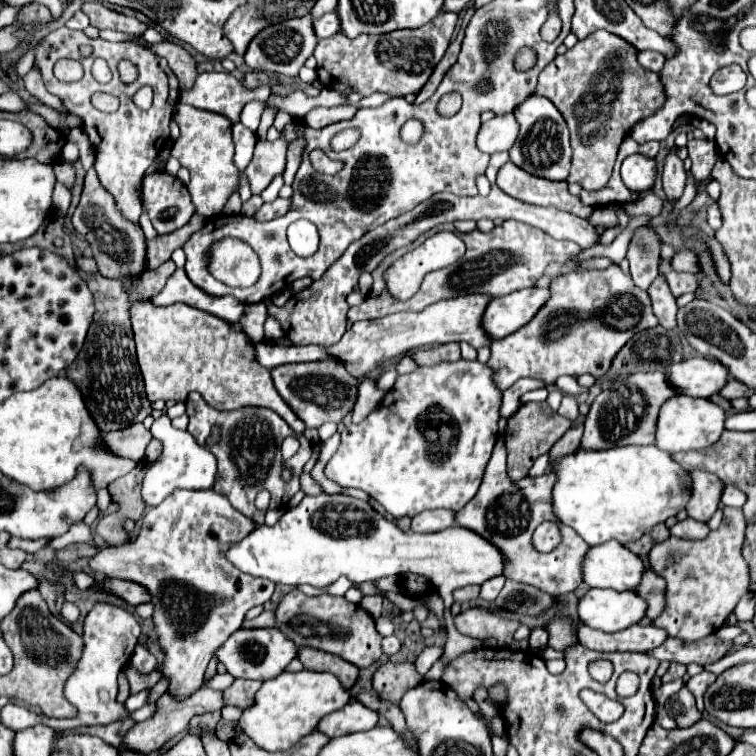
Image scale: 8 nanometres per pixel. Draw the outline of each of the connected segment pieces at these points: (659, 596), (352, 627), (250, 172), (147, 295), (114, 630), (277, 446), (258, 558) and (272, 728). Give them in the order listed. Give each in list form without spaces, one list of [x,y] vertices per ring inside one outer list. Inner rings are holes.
[[[645,571],[641,577],[641,583],[635,587],[635,593],[639,597],[643,597],[647,601],[647,617],[655,619],[663,607],[665,607],[665,581],[657,575],[653,575],[653,571]]]
[[[291,591],[283,597],[277,607],[277,627],[297,645],[297,647],[315,647],[337,655],[355,667],[363,669],[379,661],[381,657],[381,635],[375,629],[373,617],[359,605],[349,603],[345,597],[307,597],[301,591]]]
[[[279,137],[277,141],[265,141],[259,143],[253,161],[247,165],[247,169],[243,171],[243,175],[249,179],[251,185],[251,193],[259,195],[275,175],[283,173],[285,169],[285,153],[287,153],[287,141],[283,137]],[[267,145],[267,149],[265,149]]]
[[[165,261],[153,271],[143,271],[141,275],[133,275],[131,289],[123,285],[123,279],[105,279],[99,273],[83,273],[79,275],[87,281],[93,297],[95,297],[95,315],[89,327],[87,339],[73,361],[67,367],[67,377],[77,385],[83,395],[85,407],[99,431],[115,431],[121,427],[129,427],[133,423],[141,423],[147,415],[151,415],[151,403],[145,399],[145,387],[141,379],[141,371],[135,357],[135,341],[129,319],[129,309],[139,299],[151,299],[157,295],[171,273],[175,271],[173,261]]]
[[[107,603],[95,605],[83,623],[83,641],[85,641],[83,655],[81,655],[73,675],[69,675],[69,679],[65,681],[65,695],[67,695],[69,703],[77,707],[77,715],[73,719],[49,719],[49,717],[41,717],[27,707],[11,701],[1,711],[1,723],[13,731],[21,731],[21,729],[37,725],[37,723],[45,723],[53,729],[73,729],[73,727],[81,727],[81,725],[89,725],[89,723],[107,725],[107,723],[127,717],[129,713],[125,711],[125,707],[115,701],[115,697],[117,697],[115,663],[123,663],[123,661],[115,661],[115,655],[131,655],[133,647],[139,641],[139,635],[141,635],[139,621],[129,611],[125,611],[123,607],[117,607],[117,605],[107,605]]]
[[[191,393],[187,397],[185,405],[187,405],[187,415],[189,415],[187,431],[197,439],[199,445],[209,447],[209,451],[217,457],[219,471],[217,471],[213,489],[217,493],[225,495],[231,501],[231,505],[235,509],[239,509],[243,515],[247,515],[251,519],[259,519],[259,525],[263,523],[263,513],[257,513],[253,501],[261,489],[269,489],[269,493],[271,493],[269,509],[287,507],[289,499],[299,491],[299,475],[301,475],[303,465],[309,461],[311,449],[313,449],[311,441],[307,441],[303,435],[297,435],[301,447],[295,453],[295,457],[291,457],[287,463],[283,463],[281,461],[281,443],[285,437],[293,435],[293,431],[275,411],[265,409],[265,407],[241,407],[241,409],[233,409],[233,411],[215,411],[201,399],[199,393]],[[213,425],[221,427],[219,441],[213,445],[207,445]],[[283,467],[289,467],[293,471],[289,481],[281,479]]]
[[[319,493],[313,497],[305,497],[297,507],[289,509],[275,527],[261,525],[257,527],[247,539],[233,545],[229,549],[229,561],[235,563],[241,571],[253,575],[253,577],[265,577],[273,583],[283,585],[301,585],[309,583],[313,587],[327,587],[335,583],[339,577],[347,577],[353,585],[375,581],[379,577],[399,577],[399,575],[421,575],[429,579],[429,583],[443,595],[444,605],[451,609],[453,591],[467,587],[467,585],[481,585],[483,581],[503,575],[503,557],[497,553],[497,547],[493,547],[487,539],[481,539],[481,535],[465,529],[465,527],[449,527],[437,533],[415,533],[415,531],[401,531],[393,521],[387,521],[381,513],[377,513],[369,503],[337,493],[327,495]]]
[[[303,669],[299,673],[281,673],[269,679],[255,693],[253,705],[243,711],[241,729],[265,751],[287,751],[297,739],[317,729],[317,723],[331,711],[341,709],[351,701],[349,691],[333,673],[315,673]]]

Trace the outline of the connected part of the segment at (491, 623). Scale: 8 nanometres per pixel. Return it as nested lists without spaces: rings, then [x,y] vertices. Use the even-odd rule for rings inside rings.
[[[467,609],[455,617],[455,627],[461,635],[475,639],[495,637],[499,647],[509,647],[513,643],[513,633],[519,626],[519,621],[501,619],[487,609]]]

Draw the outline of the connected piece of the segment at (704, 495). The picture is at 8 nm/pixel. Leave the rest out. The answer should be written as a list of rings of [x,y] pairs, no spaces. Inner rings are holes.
[[[691,471],[691,499],[687,503],[689,517],[697,521],[709,521],[709,517],[717,511],[717,505],[721,501],[721,479],[717,475],[709,475],[707,471]]]

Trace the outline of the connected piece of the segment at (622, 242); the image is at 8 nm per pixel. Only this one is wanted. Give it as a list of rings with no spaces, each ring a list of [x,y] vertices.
[[[639,215],[637,219],[631,219],[629,225],[617,235],[617,239],[611,243],[611,245],[597,245],[597,247],[591,247],[591,249],[583,249],[577,257],[573,257],[573,261],[585,261],[589,257],[595,257],[595,255],[605,255],[609,257],[613,263],[619,263],[625,253],[627,253],[627,245],[633,237],[633,233],[639,229],[639,227],[645,227],[651,223],[651,217],[649,215]]]

